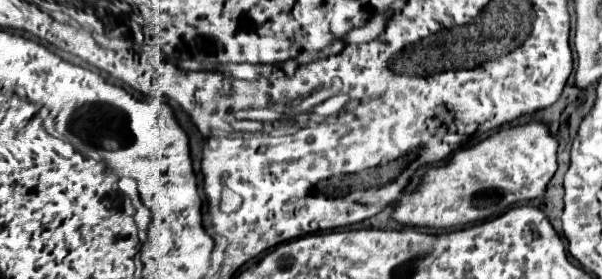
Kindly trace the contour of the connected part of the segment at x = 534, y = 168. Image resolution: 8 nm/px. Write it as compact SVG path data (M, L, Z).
M526 121L502 129L472 147L458 149L448 163L430 167L424 173L422 183L394 203L392 219L402 227L428 229L464 227L494 219L508 207L538 199L546 193L558 167L556 153L558 139L544 121Z

